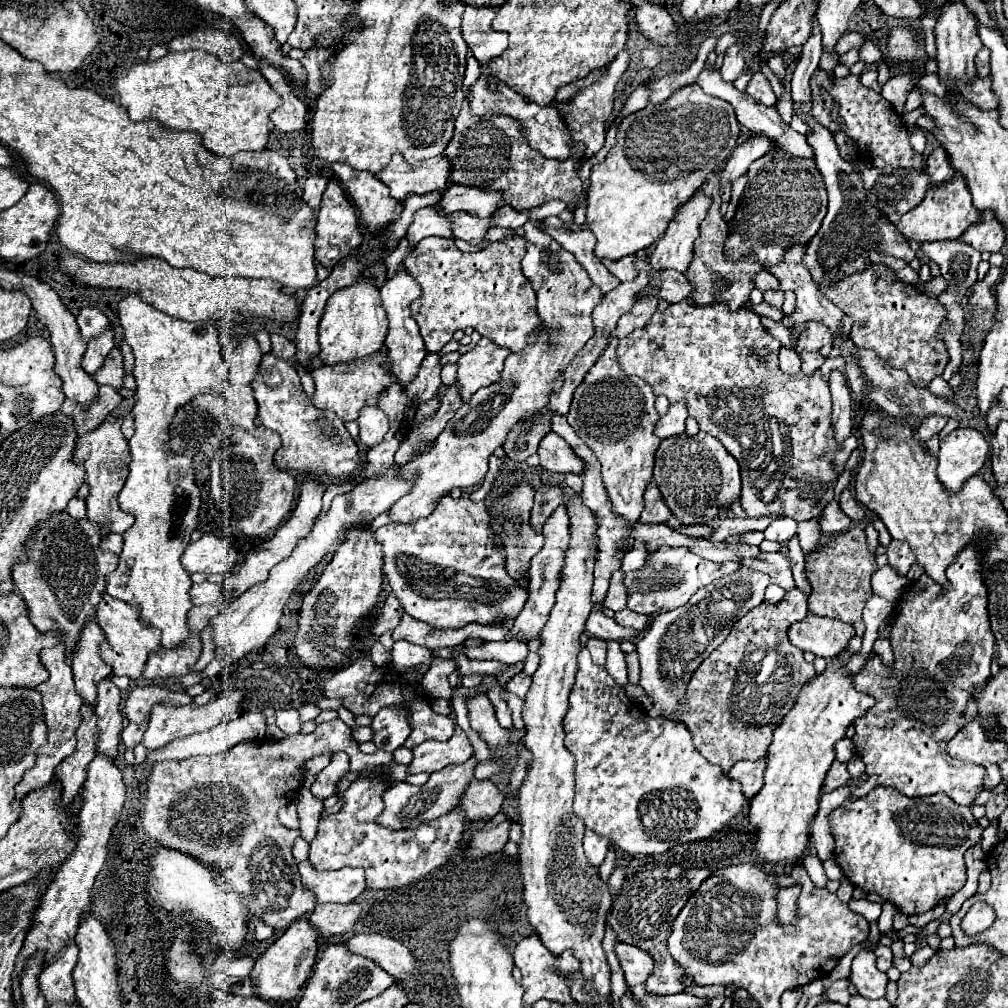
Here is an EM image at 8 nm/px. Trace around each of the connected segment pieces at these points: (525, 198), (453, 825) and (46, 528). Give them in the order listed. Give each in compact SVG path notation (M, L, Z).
M474 57L467 58L463 80L465 101L456 119L454 137L448 143L448 149L444 151L446 157L450 157L454 163L450 183L456 185L472 183L482 189L504 191L504 205L512 205L516 211L530 211L552 199L564 201L566 207L572 211L584 189L576 171L576 164L585 156L586 146L583 143L572 144L572 159L560 162L540 155L539 151L524 143L520 123L516 119L504 115L486 115L486 117L470 115L467 91L480 74L478 61Z
M386 773L360 777L344 791L342 809L326 819L320 819L318 835L310 843L310 863L318 871L362 867L366 871L368 889L396 889L442 867L462 849L466 815L462 815L464 811L460 807L448 811L448 815L442 815L436 821L422 823L416 829L396 831L380 825L376 817L384 811L382 795L388 787L390 779Z
M66 511L52 513L32 529L28 543L24 543L26 563L14 563L12 567L16 593L28 603L32 623L40 631L58 627L68 649L76 647L80 629L86 619L94 615L100 595L104 595L106 589L106 577L118 563L118 555L102 553L98 547L100 537L98 523L74 519Z

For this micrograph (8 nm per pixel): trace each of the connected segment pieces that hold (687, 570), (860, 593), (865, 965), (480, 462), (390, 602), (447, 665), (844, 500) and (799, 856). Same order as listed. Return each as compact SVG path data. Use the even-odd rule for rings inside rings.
M662 547L656 553L652 553L644 567L638 569L636 573L626 573L624 575L624 585L628 591L628 607L636 613L644 615L654 615L658 611L672 611L684 603L704 585L714 583L722 575L730 575L738 571L738 563L726 561L726 563L714 563L708 559L702 559L700 555L692 553L688 547Z
M858 527L848 529L846 533L838 533L832 541L828 541L818 555L812 555L812 563L808 571L808 579L812 585L812 593L808 599L810 613L820 613L826 617L838 617L846 623L862 621L863 609L872 597L870 577L878 569L876 555L868 549L866 533Z
M860 949L860 953L854 957L850 981L866 999L884 997L888 977L876 967L876 955L872 949Z
M528 219L524 231L526 257L522 259L522 269L538 295L544 335L532 337L526 349L512 353L504 363L502 379L476 391L448 421L446 429L436 439L434 449L418 455L398 471L400 477L412 479L414 487L390 507L388 515L392 523L412 523L426 517L436 499L450 493L450 489L466 489L482 483L488 471L488 457L504 443L512 425L516 425L528 411L538 411L548 403L552 387L560 387L560 371L572 363L578 351L582 351L586 341L594 335L592 309L602 299L600 289L590 281L587 271L576 263L574 255L544 231L544 221Z
M388 593L386 603L384 603L384 607L382 607L382 613L380 613L380 617L378 617L378 621L376 621L374 629L372 629L372 633L382 635L382 633L386 633L386 631L392 631L392 629L402 621L402 613L404 613L404 609L400 607L396 595Z
M434 657L430 669L426 671L424 679L422 679L422 689L430 695L430 697L442 697L442 699L452 699L454 689L448 683L448 675L456 671L456 665L452 663L452 659L440 659Z
M846 487L846 489L842 491L842 495L840 495L840 507L842 507L842 511L844 511L850 519L854 519L854 521L862 521L862 519L864 519L864 507L854 499L850 487Z
M844 651L836 659L830 659L824 673L816 675L802 687L796 705L774 731L774 741L768 749L764 785L750 801L748 813L750 827L756 829L754 851L772 883L778 877L776 865L780 861L784 861L786 875L802 863L810 839L808 829L818 811L820 791L836 757L834 745L844 737L848 725L876 703L868 693L854 687L854 675L848 671L852 657L854 653Z

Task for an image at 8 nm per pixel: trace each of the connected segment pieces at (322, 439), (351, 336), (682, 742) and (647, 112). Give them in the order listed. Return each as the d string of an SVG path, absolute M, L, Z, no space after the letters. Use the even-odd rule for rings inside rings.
M264 355L258 375L252 383L254 397L258 401L260 423L280 435L282 447L276 451L274 461L282 471L294 471L302 477L322 479L324 475L332 481L350 479L356 469L360 469L358 447L350 433L344 427L344 421L332 411L322 411L312 405L308 395L302 389L300 375L292 361L278 359L274 355Z
M362 277L354 285L344 287L330 295L324 317L320 321L320 357L326 365L334 365L340 361L356 361L364 359L370 353L378 351L384 343L384 335L388 333L386 313L380 303L376 281L372 277Z
M582 647L580 655L578 655L578 671L576 671L576 681L572 685L572 691L570 691L570 707L568 707L568 713L564 717L564 733L566 733L566 739L564 739L564 747L574 755L576 759L576 769L574 769L574 775L576 775L576 797L574 797L574 811L576 815L584 821L584 825L588 829L592 829L594 833L600 833L604 837L610 839L610 843L618 845L622 851L626 853L640 853L640 855L656 855L656 837L658 837L658 853L664 853L666 849L672 849L676 845L682 845L682 843L690 843L690 841L698 841L698 839L708 839L712 833L720 831L722 827L730 825L732 819L742 811L742 807L746 805L746 797L742 793L742 787L740 783L736 783L736 779L728 779L728 775L724 775L720 771L720 767L708 763L698 751L696 747L692 745L692 733L680 725L680 723L674 723L670 719L664 719L664 717L648 717L646 713L642 713L628 697L626 697L626 691L598 665L592 663L590 659L590 653L586 647Z
M696 83L678 89L660 105L648 105L624 117L618 125L616 145L600 165L592 167L590 175L586 221L590 223L590 231L596 235L596 257L620 259L656 243L656 239L666 231L668 221L674 217L676 207L706 183L708 173L712 173L732 153L738 137L740 125L736 123L732 105L700 91Z

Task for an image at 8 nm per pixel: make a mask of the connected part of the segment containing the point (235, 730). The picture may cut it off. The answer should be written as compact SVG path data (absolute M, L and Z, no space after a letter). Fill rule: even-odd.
M242 713L230 721L224 721L224 723L218 723L216 727L208 729L208 731L202 731L202 733L196 733L196 735L190 735L190 737L184 737L184 739L176 739L172 743L168 743L166 747L160 747L160 749L154 749L146 755L146 763L152 765L152 763L158 763L158 761L164 761L164 759L188 759L188 757L194 757L194 755L216 755L220 751L226 751L228 747L240 743L240 741L248 741L248 739L264 739L264 733L266 733L266 717L264 713Z

